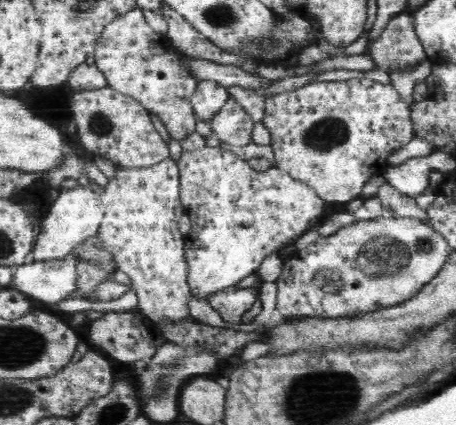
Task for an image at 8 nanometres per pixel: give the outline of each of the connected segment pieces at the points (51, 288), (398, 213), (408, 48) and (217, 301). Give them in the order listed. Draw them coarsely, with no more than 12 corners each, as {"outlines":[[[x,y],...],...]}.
{"outlines":[[[62,259],[22,264],[9,286],[58,304],[77,291],[77,266]],[[383,183],[375,196],[386,215],[429,224],[427,209],[415,197]],[[398,13],[367,45],[387,73],[427,60],[414,17]],[[229,286],[207,302],[231,323],[258,297],[254,288]]]}

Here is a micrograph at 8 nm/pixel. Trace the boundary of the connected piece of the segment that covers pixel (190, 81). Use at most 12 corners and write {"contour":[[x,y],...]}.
{"contour":[[143,9],[107,24],[95,64],[108,86],[195,131],[198,80]]}

